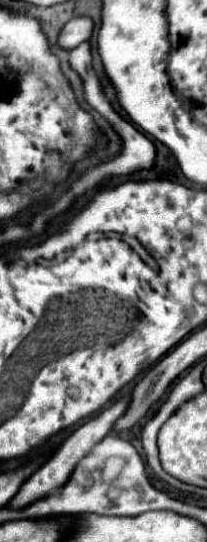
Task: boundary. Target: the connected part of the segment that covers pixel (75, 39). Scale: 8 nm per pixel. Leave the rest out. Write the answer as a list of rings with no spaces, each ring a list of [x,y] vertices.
[[[73,17],[65,27],[63,31],[59,33],[59,45],[63,49],[75,49],[79,43],[87,41],[91,35],[93,35],[93,19],[91,17]]]

